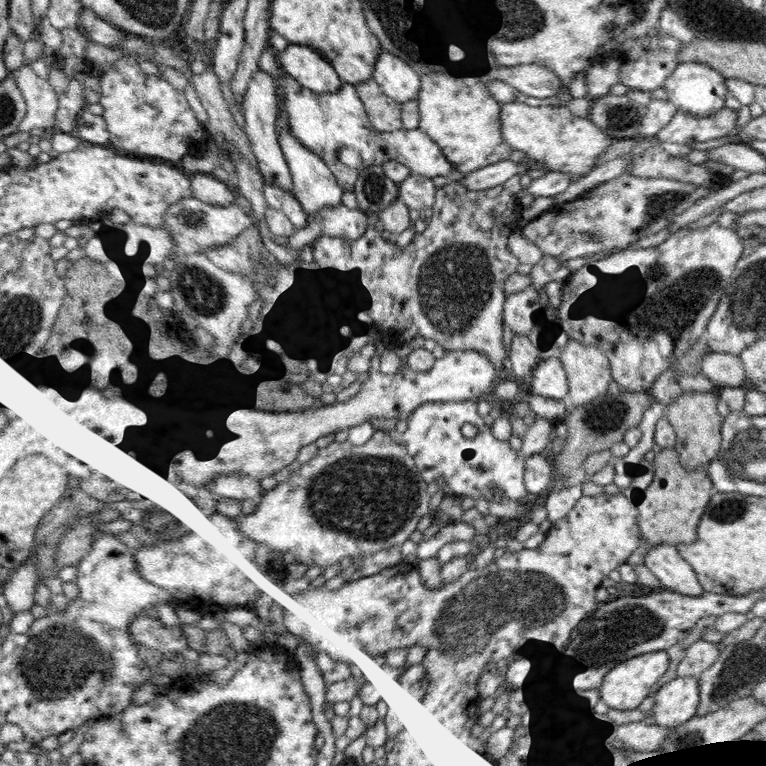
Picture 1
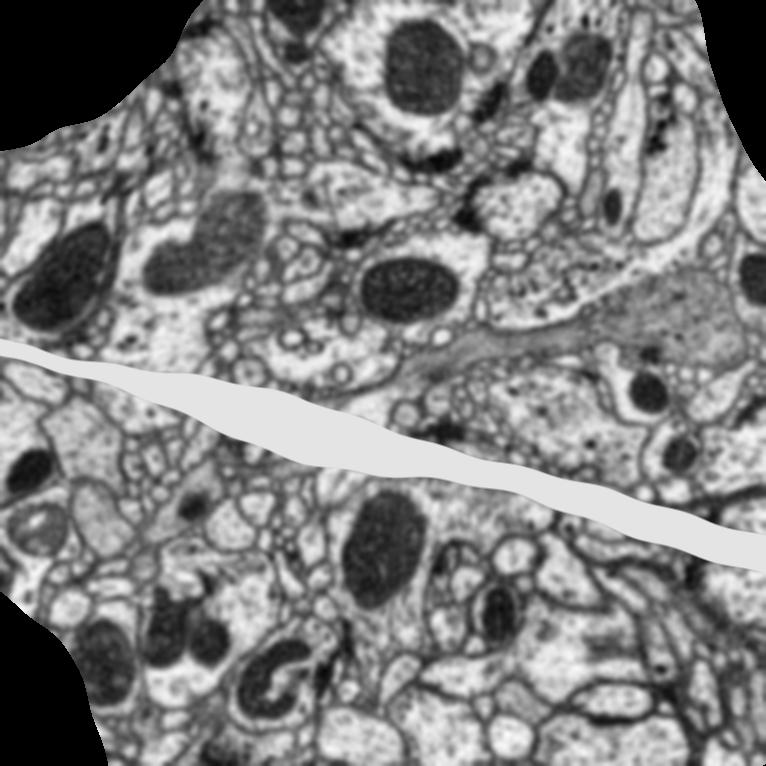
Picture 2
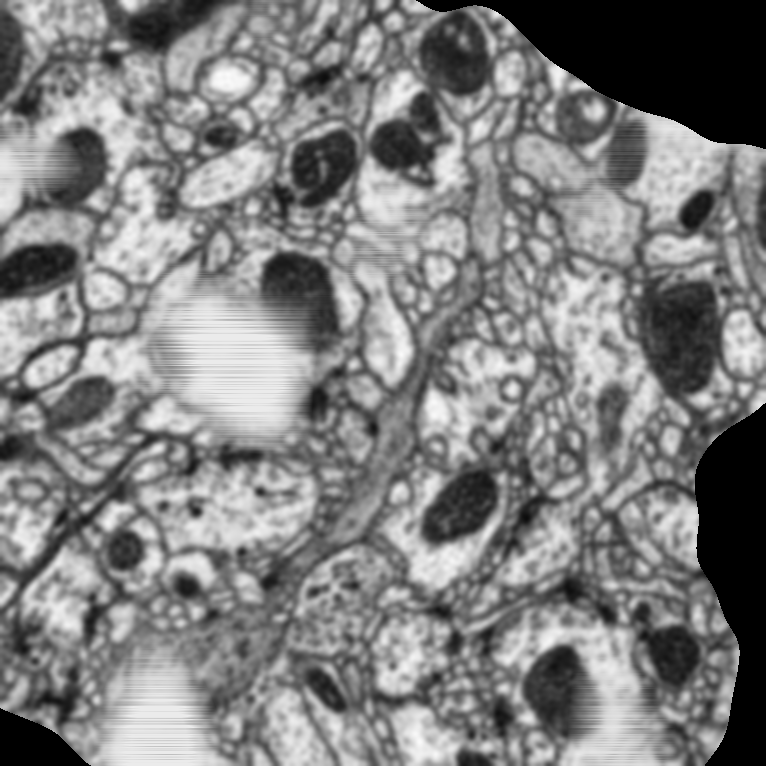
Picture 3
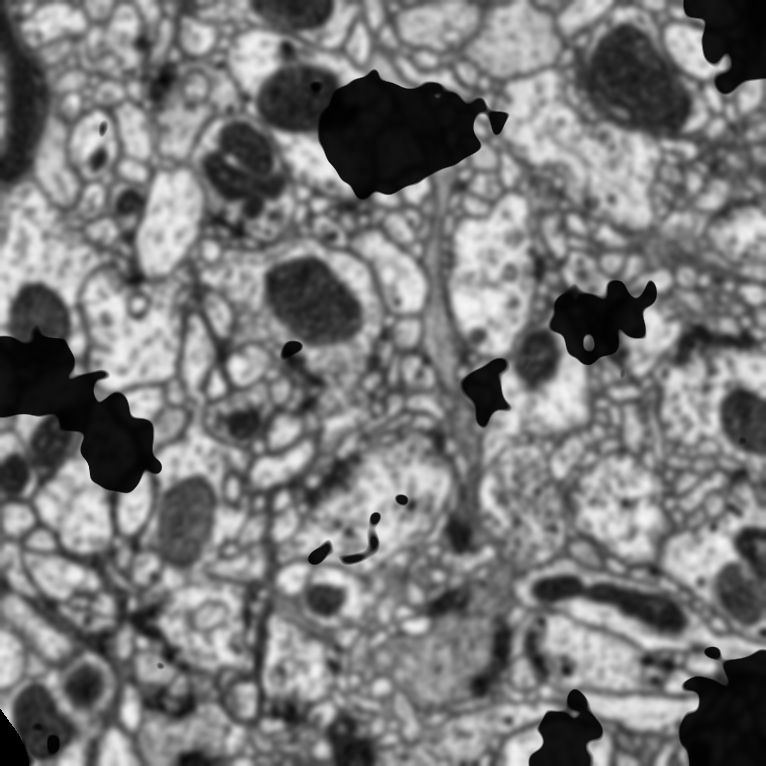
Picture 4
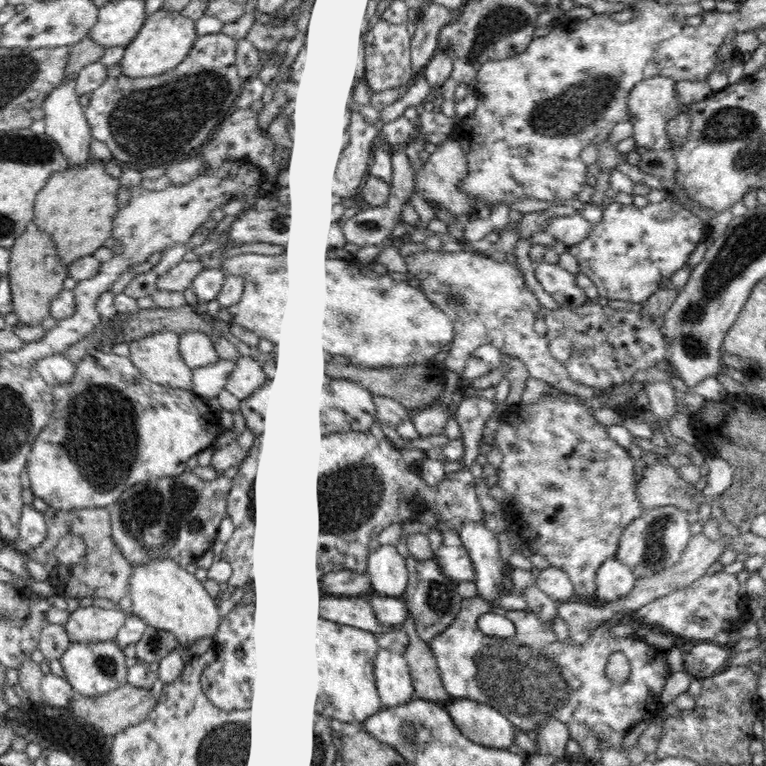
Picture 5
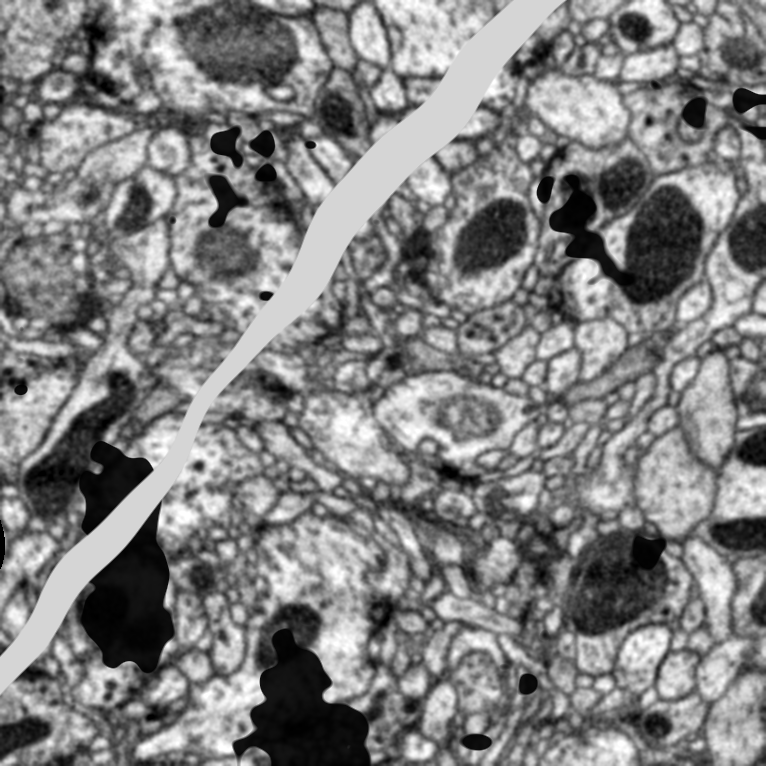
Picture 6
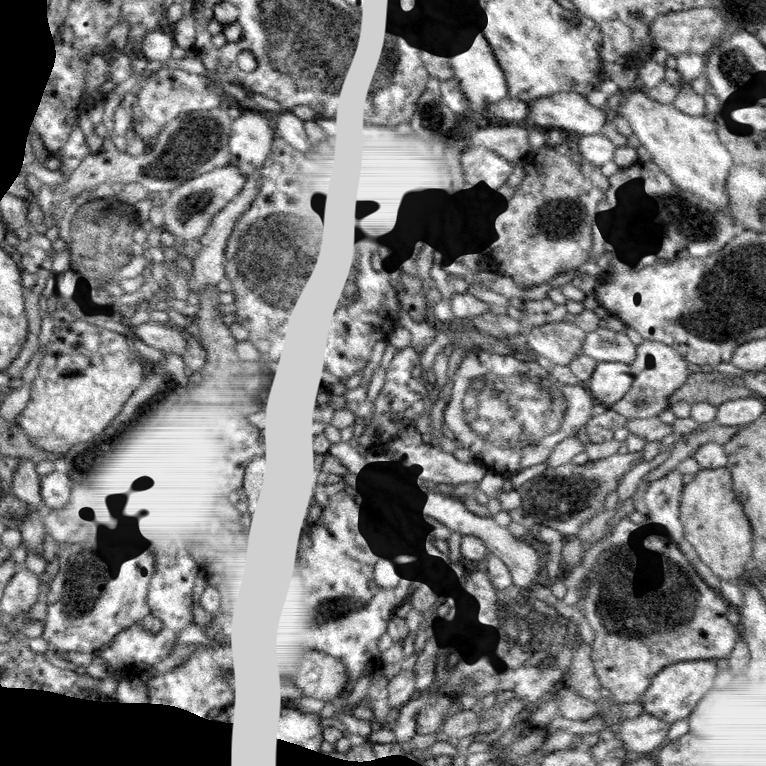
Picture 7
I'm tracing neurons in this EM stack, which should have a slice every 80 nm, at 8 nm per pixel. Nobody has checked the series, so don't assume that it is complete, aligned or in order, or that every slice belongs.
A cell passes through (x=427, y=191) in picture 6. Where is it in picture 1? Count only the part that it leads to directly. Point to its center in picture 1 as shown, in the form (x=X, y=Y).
(x=419, y=192)

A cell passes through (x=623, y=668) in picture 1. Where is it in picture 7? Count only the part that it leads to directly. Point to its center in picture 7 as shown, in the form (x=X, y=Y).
(x=675, y=692)

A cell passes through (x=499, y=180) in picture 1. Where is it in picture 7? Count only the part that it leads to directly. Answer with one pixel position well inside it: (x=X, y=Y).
(x=513, y=144)

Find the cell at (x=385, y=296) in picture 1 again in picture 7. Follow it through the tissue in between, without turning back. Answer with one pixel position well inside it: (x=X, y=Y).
(x=542, y=232)

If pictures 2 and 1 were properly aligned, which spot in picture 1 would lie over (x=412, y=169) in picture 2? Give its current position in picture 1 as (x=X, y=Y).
(x=295, y=649)

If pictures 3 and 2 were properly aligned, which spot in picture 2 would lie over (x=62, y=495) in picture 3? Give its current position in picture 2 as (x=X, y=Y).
(x=694, y=574)

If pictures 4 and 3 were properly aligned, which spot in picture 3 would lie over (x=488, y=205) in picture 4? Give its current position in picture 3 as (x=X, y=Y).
(x=500, y=341)

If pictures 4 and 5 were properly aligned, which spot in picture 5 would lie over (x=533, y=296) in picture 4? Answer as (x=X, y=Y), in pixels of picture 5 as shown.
(x=382, y=279)

